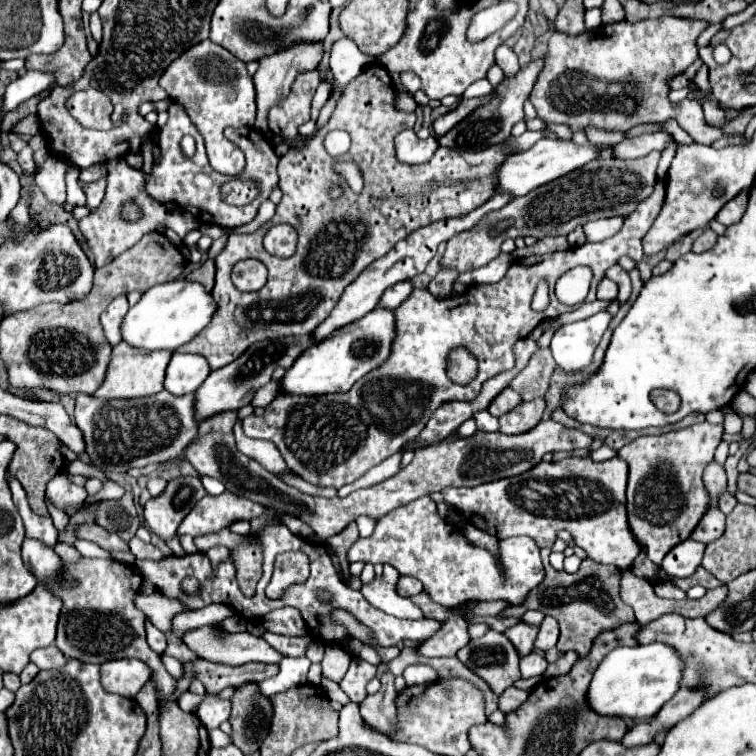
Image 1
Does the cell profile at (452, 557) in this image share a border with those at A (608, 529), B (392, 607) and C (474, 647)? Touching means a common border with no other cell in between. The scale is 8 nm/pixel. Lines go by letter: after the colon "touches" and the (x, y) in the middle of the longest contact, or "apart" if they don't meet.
A: touches (522, 535)
B: touches (393, 566)
C: apart

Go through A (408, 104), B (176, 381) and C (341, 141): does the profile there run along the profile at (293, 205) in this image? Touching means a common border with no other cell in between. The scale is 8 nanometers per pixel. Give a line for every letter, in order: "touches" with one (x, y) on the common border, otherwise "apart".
A: touches (397, 108)
B: touches (197, 354)
C: touches (328, 151)

